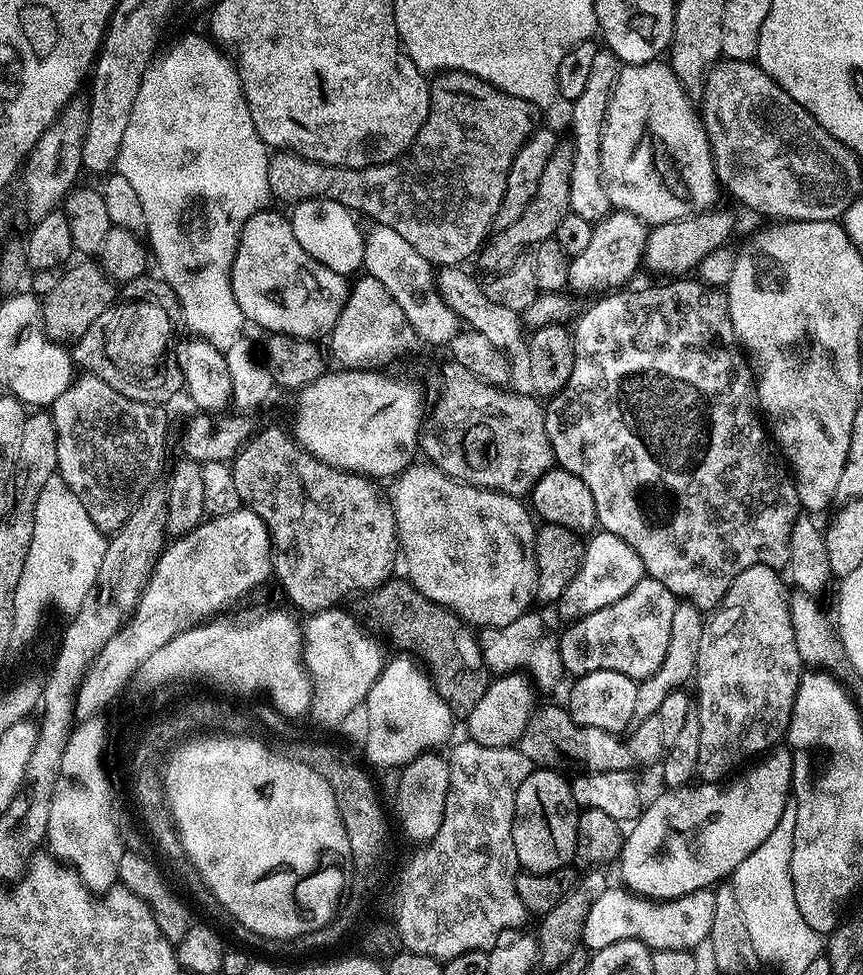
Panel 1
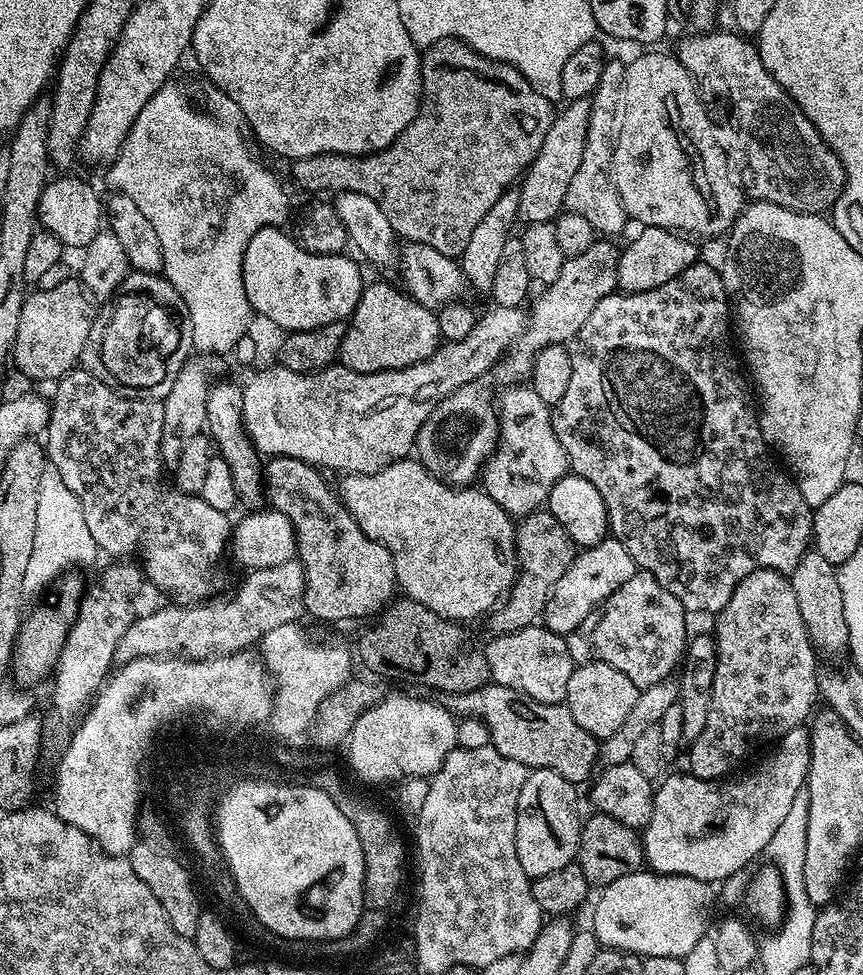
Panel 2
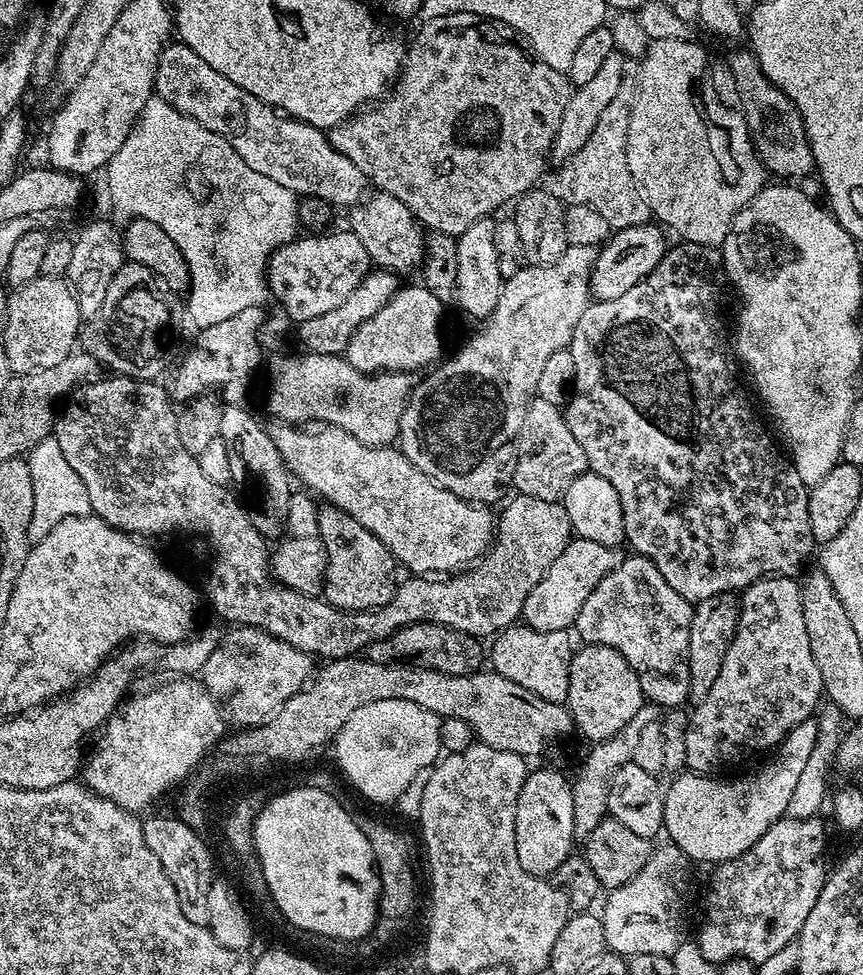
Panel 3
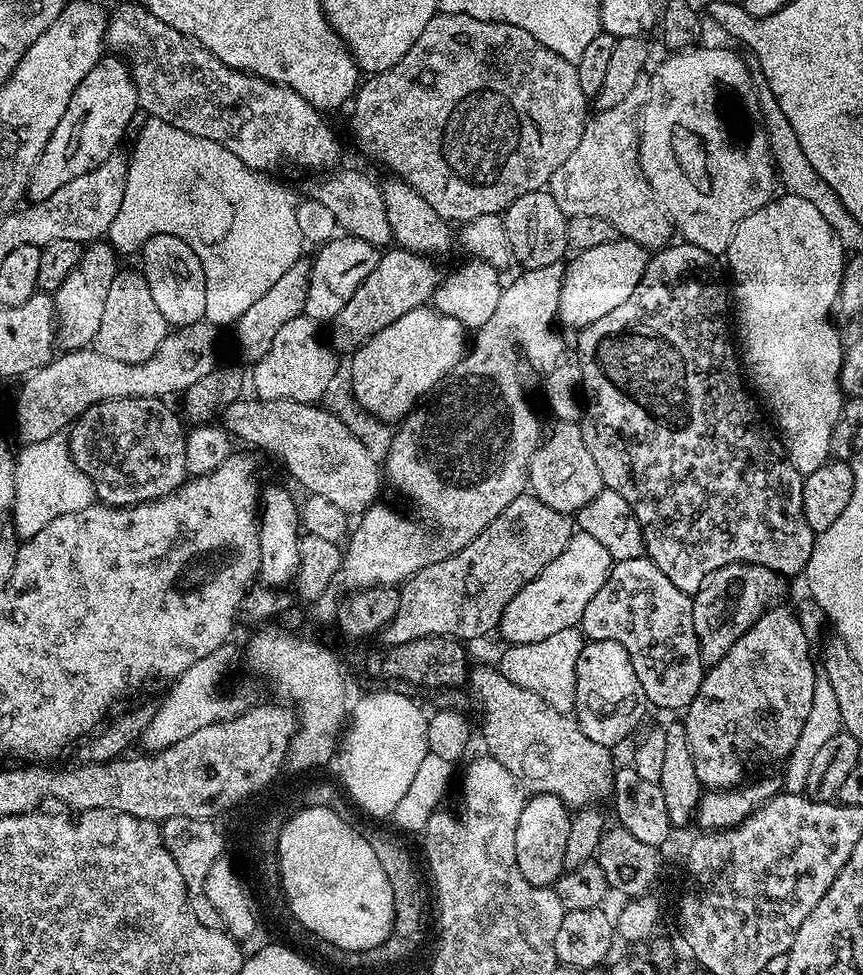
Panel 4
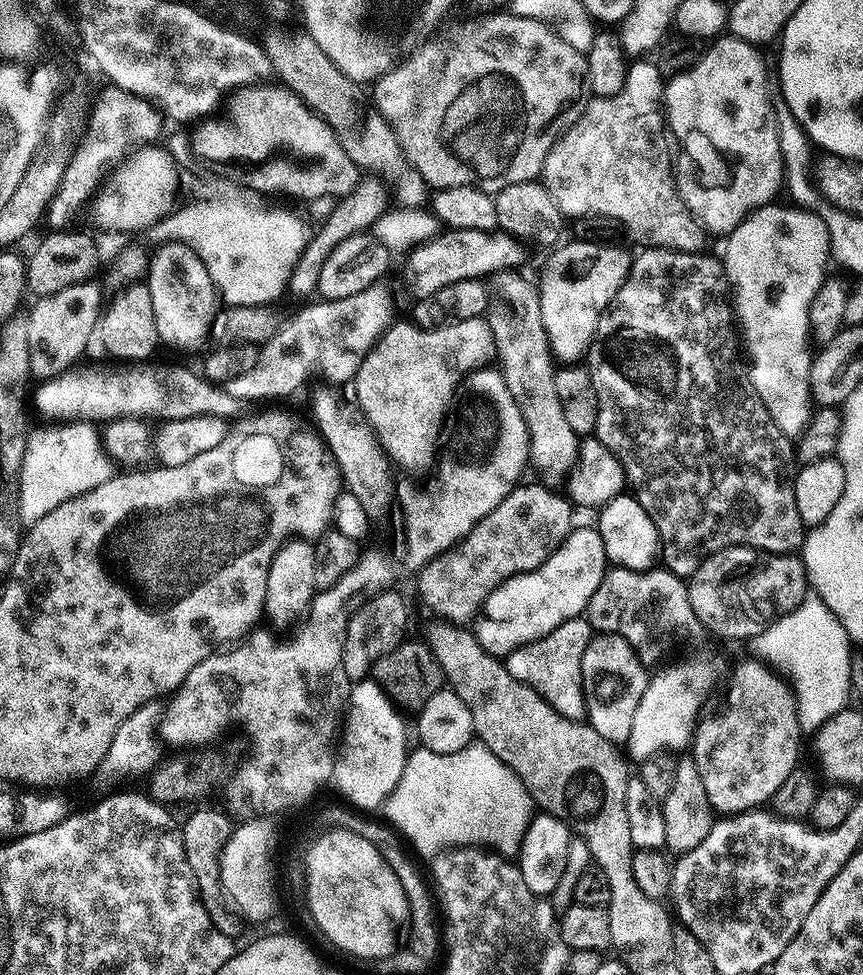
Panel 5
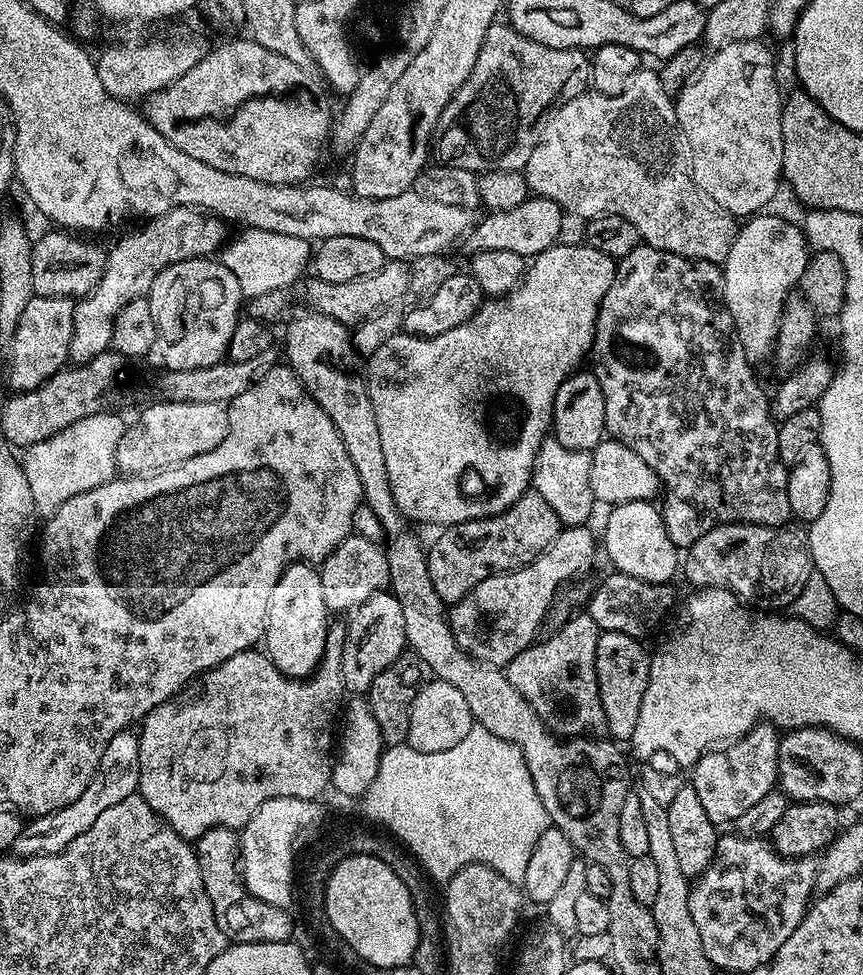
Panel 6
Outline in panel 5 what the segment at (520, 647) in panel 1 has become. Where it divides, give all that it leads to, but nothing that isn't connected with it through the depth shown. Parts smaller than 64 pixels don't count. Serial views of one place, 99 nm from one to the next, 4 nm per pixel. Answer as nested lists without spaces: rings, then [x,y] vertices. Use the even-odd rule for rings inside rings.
[[[577,618],[562,622],[558,630],[546,634],[546,638],[530,642],[514,650],[506,658],[510,674],[526,686],[530,686],[558,714],[571,720],[584,720],[584,687],[582,686],[582,654],[592,640],[594,629],[587,619]]]

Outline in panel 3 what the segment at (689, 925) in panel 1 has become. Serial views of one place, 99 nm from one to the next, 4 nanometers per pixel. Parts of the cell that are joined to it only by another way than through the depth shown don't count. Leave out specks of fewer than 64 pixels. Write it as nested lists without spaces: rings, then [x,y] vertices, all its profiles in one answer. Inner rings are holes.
[[[671,842],[655,847],[650,858],[639,873],[628,883],[613,889],[604,910],[600,912],[606,942],[609,949],[615,955],[625,958],[641,956],[642,954],[658,954],[659,956],[671,957],[679,947],[683,936],[682,924],[684,922],[684,910],[688,896],[688,872],[686,869],[692,866],[685,853]]]

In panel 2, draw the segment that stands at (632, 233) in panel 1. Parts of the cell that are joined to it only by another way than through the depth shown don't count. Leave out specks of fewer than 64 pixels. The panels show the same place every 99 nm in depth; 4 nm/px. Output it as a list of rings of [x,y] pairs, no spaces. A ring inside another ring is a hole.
[[[598,238],[590,246],[590,250],[582,250],[582,254],[565,259],[562,274],[558,274],[556,281],[541,291],[544,293],[536,301],[531,301],[533,304],[528,312],[528,327],[511,351],[496,365],[494,376],[505,380],[505,385],[508,386],[527,381],[534,371],[534,357],[552,344],[571,341],[578,334],[578,330],[582,330],[586,318],[594,314],[594,306],[598,306],[602,298],[617,291],[616,271],[620,265],[621,249],[615,248],[612,243],[611,239]]]

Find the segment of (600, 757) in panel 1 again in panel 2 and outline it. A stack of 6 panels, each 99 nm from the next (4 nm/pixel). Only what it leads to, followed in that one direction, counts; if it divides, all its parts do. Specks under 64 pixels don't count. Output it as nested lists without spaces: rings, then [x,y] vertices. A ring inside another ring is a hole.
[[[489,682],[478,690],[445,695],[442,704],[457,718],[481,720],[488,731],[491,747],[496,748],[498,754],[506,754],[506,758],[514,758],[514,762],[522,762],[522,766],[526,766],[529,770],[538,768],[554,770],[554,774],[562,774],[562,778],[566,778],[566,782],[577,786],[583,785],[583,780],[591,781],[597,771],[601,741],[586,734],[586,730],[582,730],[582,726],[578,726],[578,722],[574,722],[574,714],[570,714],[568,705],[565,703],[543,704],[518,690],[510,690],[501,684]]]

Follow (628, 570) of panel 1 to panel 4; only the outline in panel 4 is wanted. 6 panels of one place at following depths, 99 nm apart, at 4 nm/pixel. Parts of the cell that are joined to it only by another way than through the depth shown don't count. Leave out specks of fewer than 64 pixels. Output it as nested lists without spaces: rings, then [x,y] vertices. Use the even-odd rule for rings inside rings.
[[[577,531],[570,538],[566,550],[562,550],[562,554],[558,554],[558,558],[554,558],[550,566],[542,570],[542,574],[538,574],[538,578],[522,586],[522,590],[510,598],[506,610],[502,610],[498,635],[504,639],[503,643],[542,642],[542,638],[551,638],[561,630],[577,627],[590,598],[602,590],[613,563],[612,556],[606,554],[604,547],[595,538]]]

